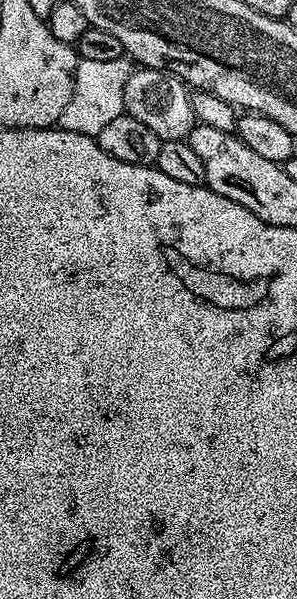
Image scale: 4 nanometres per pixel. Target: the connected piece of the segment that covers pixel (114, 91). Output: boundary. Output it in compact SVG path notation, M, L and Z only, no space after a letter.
M125 57L115 61L87 61L78 58L76 62L77 68L71 71L71 90L56 126L62 131L95 137L110 121L115 121L115 117L124 112L125 90L131 74L131 63Z

